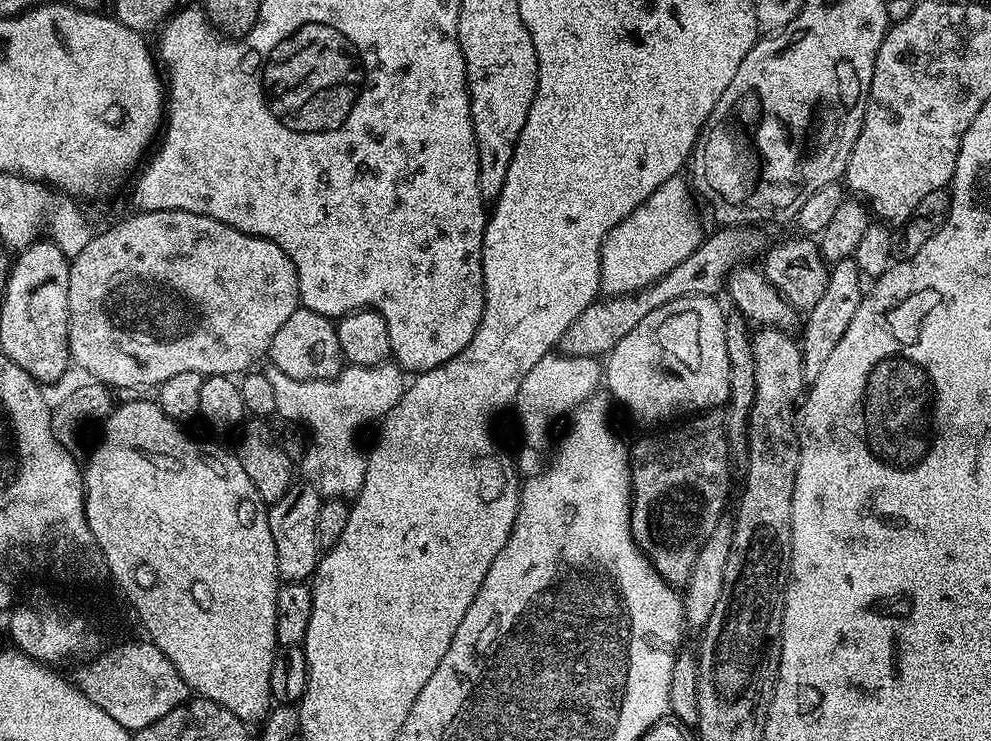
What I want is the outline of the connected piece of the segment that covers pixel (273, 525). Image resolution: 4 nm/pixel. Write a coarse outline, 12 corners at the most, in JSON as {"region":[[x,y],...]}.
{"region":[[293,483],[268,508],[284,582],[315,573],[320,491]]}

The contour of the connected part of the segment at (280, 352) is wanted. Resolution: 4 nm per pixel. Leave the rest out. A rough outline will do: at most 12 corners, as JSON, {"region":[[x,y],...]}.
{"region":[[303,306],[274,334],[271,367],[332,380],[345,367],[331,319]]}

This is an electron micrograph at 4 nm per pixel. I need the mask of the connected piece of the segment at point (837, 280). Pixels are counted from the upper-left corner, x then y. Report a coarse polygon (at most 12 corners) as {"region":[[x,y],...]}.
{"region":[[855,259],[829,267],[798,336],[805,381],[846,334],[866,295]]}

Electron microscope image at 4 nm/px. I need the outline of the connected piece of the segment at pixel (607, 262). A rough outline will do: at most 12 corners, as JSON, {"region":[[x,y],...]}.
{"region":[[670,178],[606,234],[605,297],[649,288],[694,254],[693,189]]}

